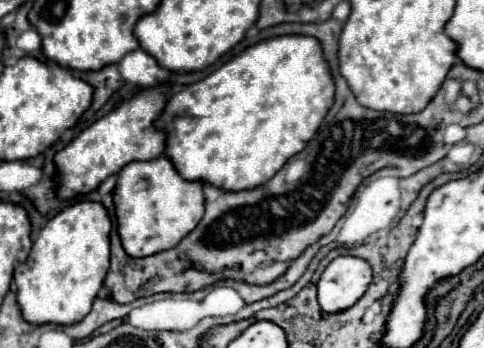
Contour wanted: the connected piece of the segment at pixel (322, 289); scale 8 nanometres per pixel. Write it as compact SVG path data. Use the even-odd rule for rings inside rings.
M335 257L317 281L317 299L325 313L353 307L371 283L371 267L361 257Z

